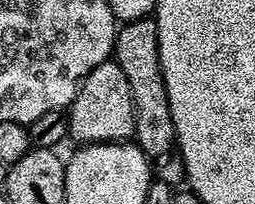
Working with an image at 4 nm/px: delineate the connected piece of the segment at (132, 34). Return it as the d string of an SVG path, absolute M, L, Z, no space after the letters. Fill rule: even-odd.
M154 17L138 18L118 27L113 60L119 65L121 72L125 72L125 80L129 80L129 92L133 92L133 141L141 148L141 152L145 152L152 179L169 184L173 188L182 187L187 173L179 143L175 141L173 116L169 112L169 96L165 92L165 80L159 63L157 24Z

